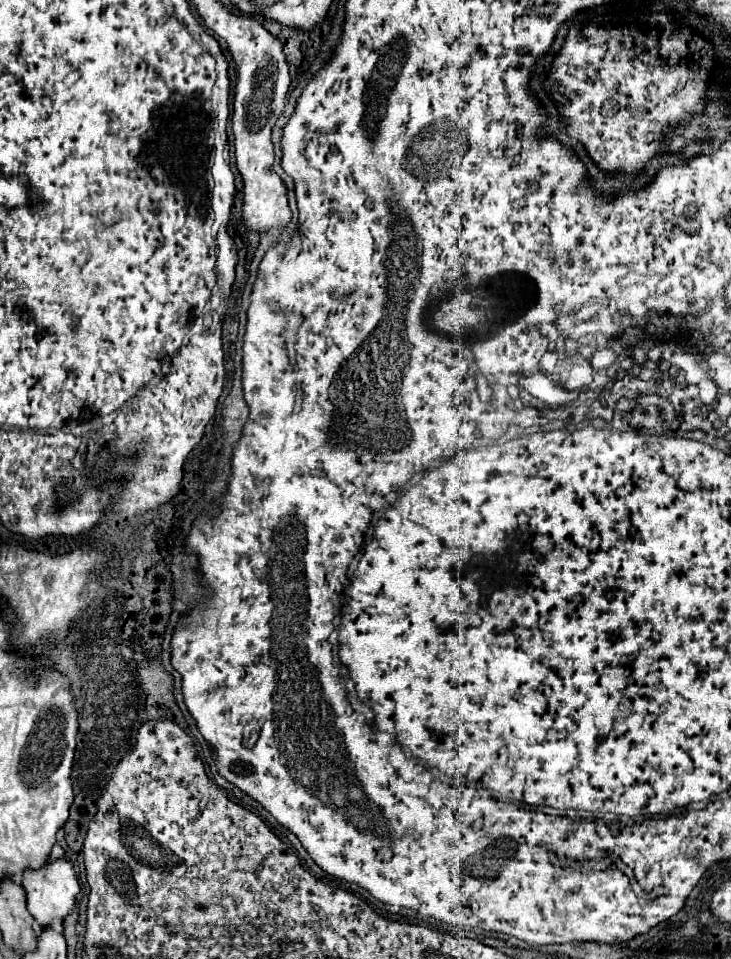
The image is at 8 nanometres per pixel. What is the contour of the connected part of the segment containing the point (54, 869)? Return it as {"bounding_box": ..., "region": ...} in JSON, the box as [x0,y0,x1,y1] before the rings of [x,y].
{"bounding_box":[21,856,79,930],"region":[[[67,856],[61,858],[51,858],[37,870],[27,868],[23,872],[23,880],[21,880],[25,892],[27,892],[27,910],[33,914],[35,922],[39,926],[53,926],[57,930],[61,930],[61,922],[63,918],[75,908],[75,896],[79,894],[79,882],[73,870],[73,864]]]}

